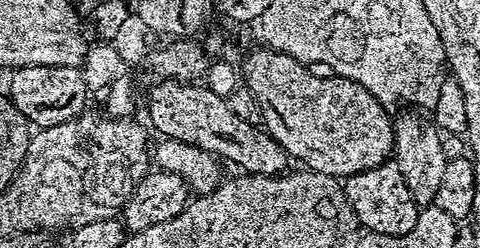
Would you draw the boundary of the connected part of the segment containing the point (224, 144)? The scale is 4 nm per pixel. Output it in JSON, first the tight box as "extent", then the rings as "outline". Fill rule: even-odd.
{"extent":[149,78,291,175],"outline":[[[162,78],[149,91],[149,119],[158,136],[179,139],[210,151],[222,160],[238,163],[240,170],[252,175],[280,175],[290,166],[291,159],[280,144],[264,129],[245,121],[231,109],[228,98],[213,93],[206,85]]]}

